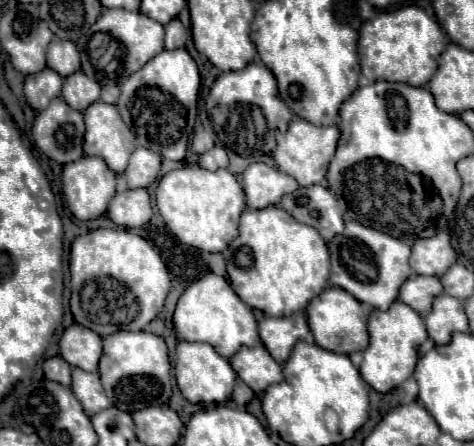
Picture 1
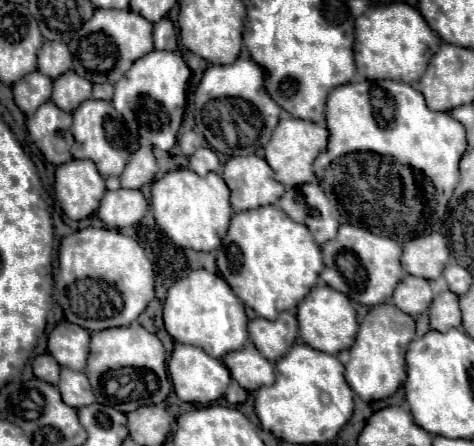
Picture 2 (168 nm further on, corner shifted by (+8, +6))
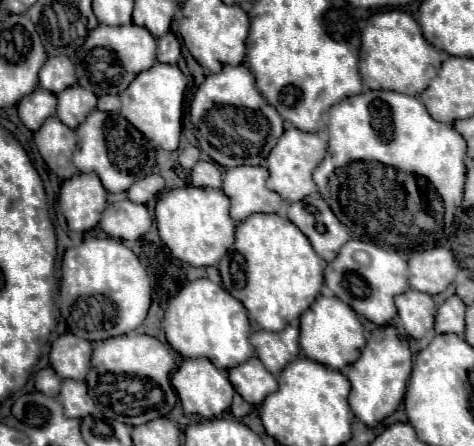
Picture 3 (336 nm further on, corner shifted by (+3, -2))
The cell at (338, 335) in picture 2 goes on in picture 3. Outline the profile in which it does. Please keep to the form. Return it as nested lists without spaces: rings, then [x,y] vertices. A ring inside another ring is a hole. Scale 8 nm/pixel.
[[[317,296],[317,300],[301,314],[301,352],[309,360],[317,360],[319,364],[331,368],[331,370],[341,370],[347,364],[353,364],[357,356],[361,354],[361,348],[365,346],[365,336],[363,336],[363,324],[359,316],[349,308],[345,302],[337,298],[325,298]]]

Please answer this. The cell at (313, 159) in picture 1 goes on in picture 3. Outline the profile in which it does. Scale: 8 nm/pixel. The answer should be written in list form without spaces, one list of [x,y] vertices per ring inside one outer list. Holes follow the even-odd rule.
[[[297,128],[285,130],[283,136],[277,140],[275,148],[271,150],[271,154],[267,156],[267,170],[269,170],[267,188],[277,192],[287,202],[297,202],[297,200],[303,200],[303,198],[315,194],[317,186],[315,186],[311,174],[323,160],[325,152],[327,152],[327,142],[319,134],[301,132]]]

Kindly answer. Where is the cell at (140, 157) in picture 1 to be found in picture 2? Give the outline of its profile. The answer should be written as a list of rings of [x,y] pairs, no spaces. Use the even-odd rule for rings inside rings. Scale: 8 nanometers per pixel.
[[[142,144],[126,164],[124,172],[120,174],[120,182],[124,188],[140,188],[146,182],[152,182],[158,172],[156,158],[152,154],[152,146]]]

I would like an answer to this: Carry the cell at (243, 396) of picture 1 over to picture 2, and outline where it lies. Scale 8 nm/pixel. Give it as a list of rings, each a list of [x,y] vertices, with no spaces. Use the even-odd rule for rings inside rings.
[[[232,380],[232,384],[228,386],[228,392],[226,392],[226,400],[230,404],[242,404],[246,400],[246,396],[248,396],[248,392],[240,384],[236,384],[236,380]]]

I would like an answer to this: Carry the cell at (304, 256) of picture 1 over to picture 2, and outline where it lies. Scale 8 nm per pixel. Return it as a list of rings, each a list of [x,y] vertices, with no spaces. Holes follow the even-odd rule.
[[[260,206],[256,210],[246,210],[246,212],[236,212],[230,220],[228,234],[224,238],[224,246],[236,244],[240,248],[238,258],[216,258],[218,270],[222,278],[230,284],[232,292],[246,304],[250,306],[258,316],[266,320],[276,320],[276,316],[284,310],[292,310],[298,306],[298,302],[310,292],[310,288],[316,284],[318,274],[322,272],[322,252],[320,246],[316,244],[312,232],[308,230],[306,224],[298,224],[292,218],[288,218],[280,208],[276,206]]]

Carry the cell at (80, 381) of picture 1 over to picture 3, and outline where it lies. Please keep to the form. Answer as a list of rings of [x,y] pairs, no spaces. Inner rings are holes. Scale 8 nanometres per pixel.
[[[63,380],[59,402],[65,408],[65,416],[69,418],[85,418],[95,410],[95,404],[87,394],[85,382],[77,380]]]

